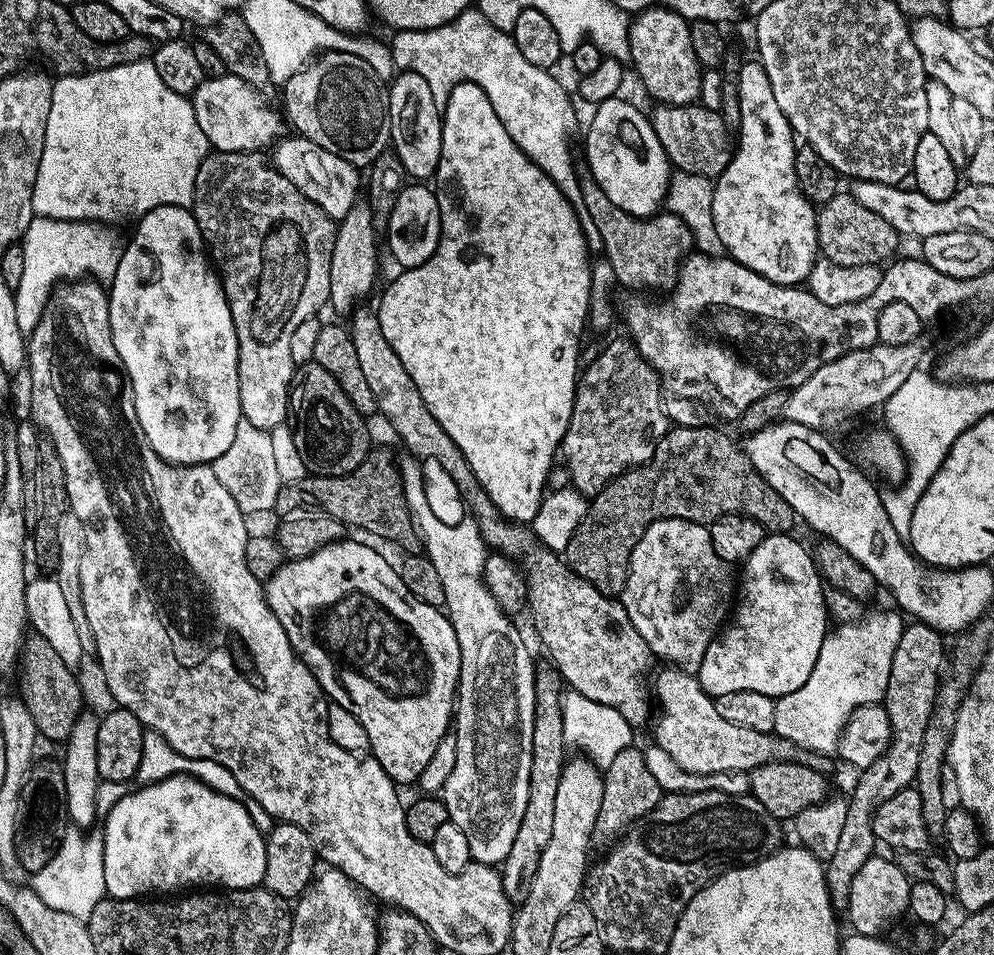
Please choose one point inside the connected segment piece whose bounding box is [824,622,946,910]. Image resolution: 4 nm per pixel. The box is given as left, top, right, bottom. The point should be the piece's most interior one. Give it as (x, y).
(919, 660)

